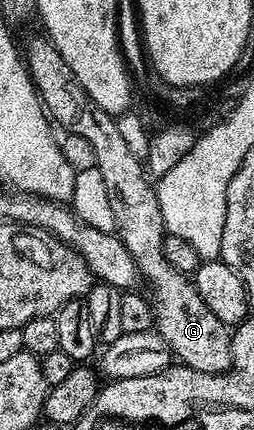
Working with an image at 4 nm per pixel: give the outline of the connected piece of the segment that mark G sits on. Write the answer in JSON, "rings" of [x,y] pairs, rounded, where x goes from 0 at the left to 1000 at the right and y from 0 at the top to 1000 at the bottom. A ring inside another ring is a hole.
{"rings":[[[154,79],[154,84],[126,86],[106,98],[102,112],[94,102],[94,147],[102,160],[118,165],[134,207],[165,230],[165,249],[181,253],[181,267],[232,300],[244,295],[248,309],[315,312],[315,321],[339,323],[358,335],[362,351],[378,356],[378,384],[398,412],[409,414],[409,430],[421,433],[457,544],[480,556],[488,572],[504,572],[504,591],[520,591],[520,600],[535,609],[547,644],[567,660],[575,651],[579,665],[591,667],[583,695],[606,730],[606,763],[638,779],[673,821],[697,835],[701,828],[717,835],[705,840],[728,853],[787,860],[803,870],[866,870],[906,863],[921,842],[906,793],[909,765],[882,749],[866,749],[866,740],[850,740],[850,730],[835,730],[835,721],[819,721],[819,712],[803,712],[803,693],[787,693],[760,649],[720,633],[701,633],[654,607],[638,565],[650,563],[657,537],[630,498],[630,470],[610,430],[598,426],[563,374],[543,372],[535,358],[520,358],[520,349],[504,349],[504,337],[488,333],[488,319],[472,312],[461,277],[429,260],[402,260],[362,237],[362,228],[346,228],[331,200],[315,200],[315,191],[299,191],[299,172],[283,172],[283,160],[244,142],[220,107],[177,81]]]}

